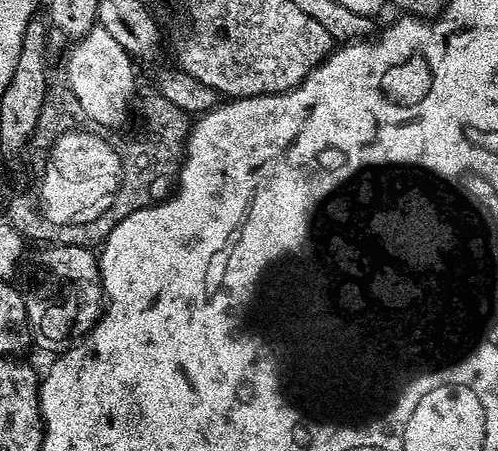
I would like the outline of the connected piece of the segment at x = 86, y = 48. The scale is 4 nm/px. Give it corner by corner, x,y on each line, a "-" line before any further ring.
95,26
75,41
68,52
64,72
68,75
67,87
75,89
78,102
84,108
88,120
101,124
104,128
116,128
128,120
128,107
133,107
136,90
136,68
133,57
125,48
101,26

